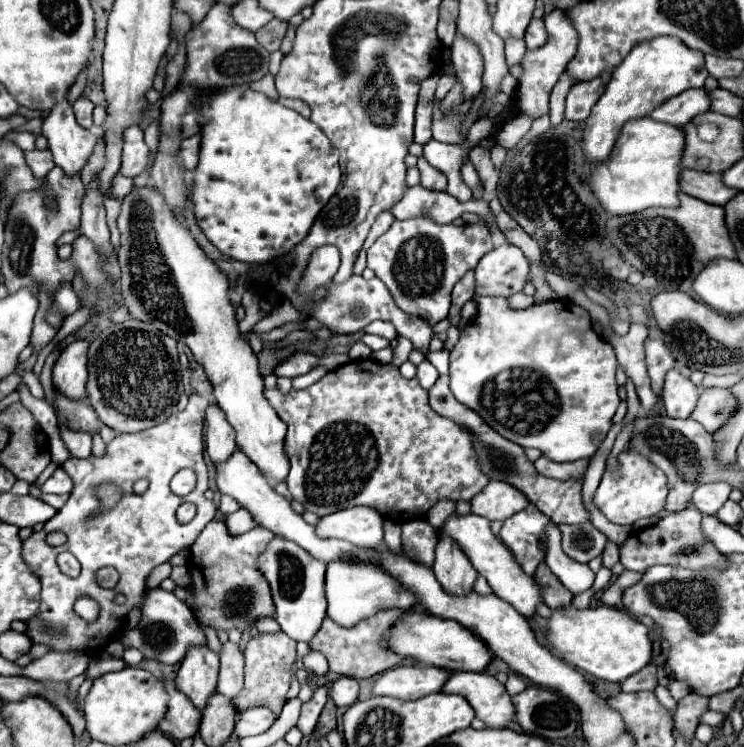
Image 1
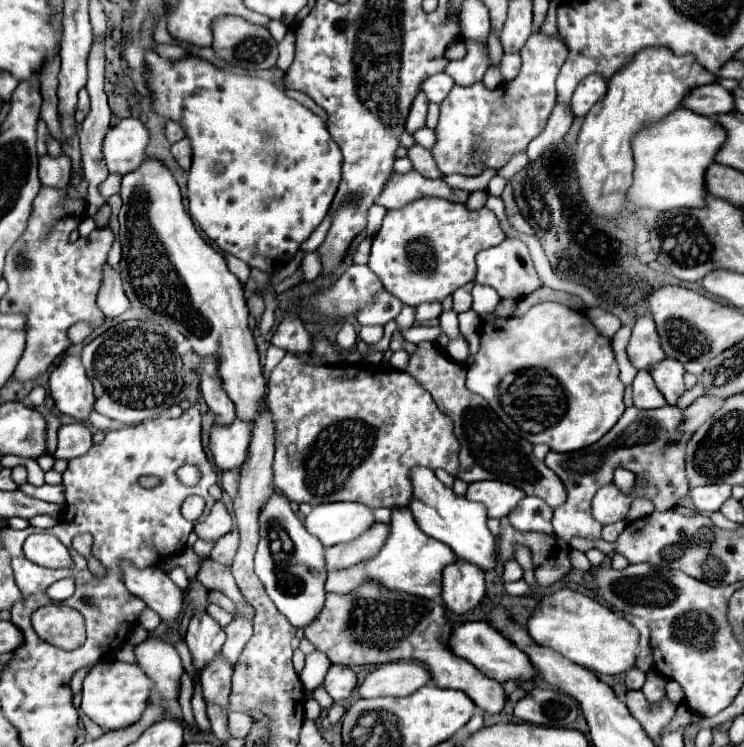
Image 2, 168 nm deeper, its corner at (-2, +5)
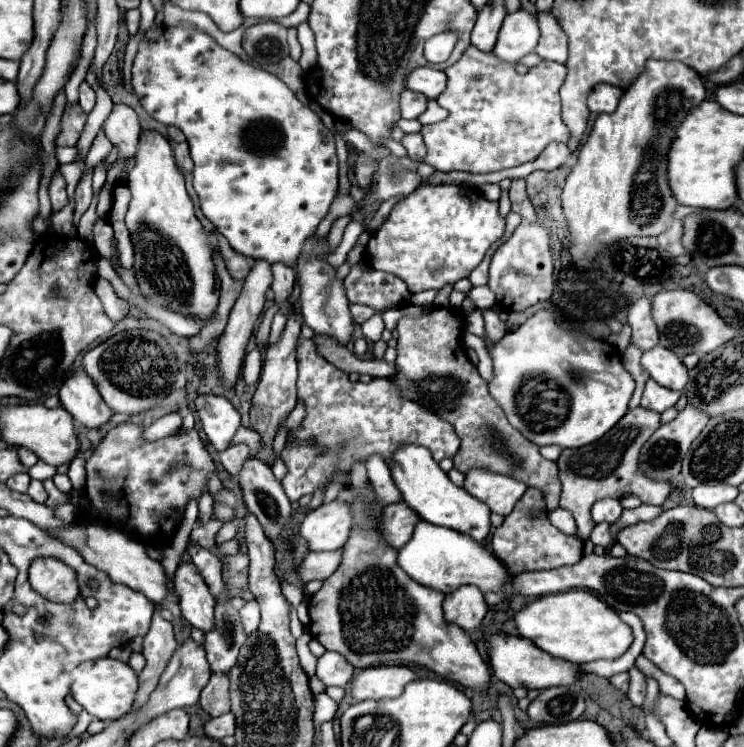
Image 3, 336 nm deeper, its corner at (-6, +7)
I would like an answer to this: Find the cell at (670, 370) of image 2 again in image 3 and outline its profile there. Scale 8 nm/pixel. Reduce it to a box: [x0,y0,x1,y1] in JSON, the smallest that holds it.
[640,344,688,390]

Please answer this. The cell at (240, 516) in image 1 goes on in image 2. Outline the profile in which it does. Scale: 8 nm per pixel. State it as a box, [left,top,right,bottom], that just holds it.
[210,528,240,566]

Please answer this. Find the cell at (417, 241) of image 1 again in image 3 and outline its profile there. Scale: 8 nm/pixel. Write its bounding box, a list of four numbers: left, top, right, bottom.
[366,184,506,290]

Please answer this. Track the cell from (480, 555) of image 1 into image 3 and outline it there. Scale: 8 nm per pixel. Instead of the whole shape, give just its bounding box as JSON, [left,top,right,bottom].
[390,444,490,542]

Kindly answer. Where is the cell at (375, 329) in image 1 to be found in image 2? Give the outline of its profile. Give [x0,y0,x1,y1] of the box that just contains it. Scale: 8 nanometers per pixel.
[356,292,402,326]

